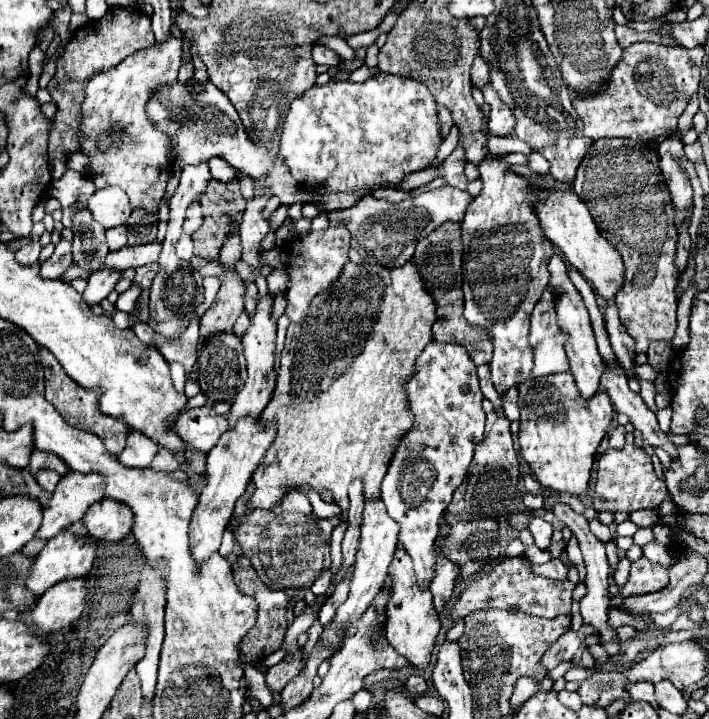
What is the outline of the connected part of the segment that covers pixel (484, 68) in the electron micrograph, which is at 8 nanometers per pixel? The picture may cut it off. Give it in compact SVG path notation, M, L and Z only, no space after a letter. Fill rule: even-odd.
M481 56L475 58L471 74L473 74L473 76L471 76L471 82L473 82L473 86L477 86L477 88L483 88L483 86L489 82L489 66L487 66L487 62L483 62Z

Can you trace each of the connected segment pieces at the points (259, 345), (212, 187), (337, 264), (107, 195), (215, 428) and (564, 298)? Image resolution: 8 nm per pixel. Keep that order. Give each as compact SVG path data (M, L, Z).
M273 294L267 296L259 296L257 300L257 310L251 318L251 326L247 328L247 332L243 334L241 342L245 346L245 358L247 358L247 370L249 370L249 378L245 382L245 388L237 394L227 420L229 426L233 426L239 418L243 416L253 416L257 418L263 408L267 406L267 402L271 400L271 394L275 390L275 380L277 380L277 372L275 372L275 340L277 340L277 322L271 318L271 310L273 310Z
M211 180L205 194L199 196L205 216L241 216L245 212L245 200L239 192L239 180L219 182Z
M343 226L327 228L327 230L319 230L319 232L307 232L307 234L295 238L291 244L287 244L283 250L289 252L287 270L291 276L289 288L287 288L289 304L287 304L285 314L289 316L291 322L299 322L307 314L313 296L319 294L321 290L329 288L341 274L341 268L349 262L347 260L349 232Z
M109 186L109 188L97 190L89 198L87 208L91 210L91 216L95 216L95 220L105 230L109 230L113 226L119 226L119 224L125 224L129 214L131 214L129 198L117 186Z
M205 404L201 408L189 408L183 412L173 430L193 450L209 452L217 444L219 436L229 430L229 426L225 416L219 416L213 410L213 404Z
M553 254L551 260L549 260L549 272L551 272L551 282L549 286L555 290L557 294L557 318L559 318L559 326L563 330L569 332L569 340L565 344L565 350L567 350L567 356L569 356L569 362L571 362L571 374L575 378L575 384L581 392L581 396L585 400L593 398L599 390L601 390L601 376L603 376L603 358L599 356L597 352L597 342L595 342L595 336L593 336L593 328L591 328L591 322L589 322L589 312L581 300L581 294L577 292L577 288L571 284L569 276L567 276L567 268L565 268L565 262L559 254Z

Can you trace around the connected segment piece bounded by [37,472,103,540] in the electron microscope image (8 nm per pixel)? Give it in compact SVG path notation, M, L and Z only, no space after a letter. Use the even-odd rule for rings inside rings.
M75 474L61 476L49 506L43 508L43 524L37 532L39 538L53 538L61 530L79 522L83 514L95 502L103 500L103 478L99 474Z

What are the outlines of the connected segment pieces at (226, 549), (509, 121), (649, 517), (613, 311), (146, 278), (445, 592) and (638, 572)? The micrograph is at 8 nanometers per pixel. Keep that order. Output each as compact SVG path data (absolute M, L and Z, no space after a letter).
M229 524L227 530L225 530L223 534L222 543L218 550L218 553L222 557L226 558L229 554L234 552L234 545L235 545L235 537L231 525Z
M491 84L483 88L483 96L485 96L485 102L489 102L491 106L491 112L489 112L491 136L513 136L515 116L511 114L511 110L507 110L507 106L503 106L501 98L495 94Z
M637 510L631 514L631 520L639 526L651 526L655 520L659 520L659 516L655 514L655 510Z
M615 300L607 302L605 308L605 326L609 332L609 340L611 340L611 348L617 354L619 362L623 368L635 368L635 342L633 338L627 334L627 330L621 326L619 316L617 316L617 308L615 308Z
M157 262L151 264L151 266L141 266L141 268L137 268L137 274L135 274L135 280L133 282L135 284L141 284L145 290L149 290L157 272L159 272L159 264Z
M437 556L437 574L435 574L435 580L433 580L429 590L433 596L433 606L439 614L445 610L447 602L451 600L451 594L455 588L455 574L457 574L455 564Z
M641 556L637 562L631 564L629 580L621 588L621 596L641 596L649 592L657 592L669 584L667 578L669 570L663 570L663 566L653 564L645 556Z

